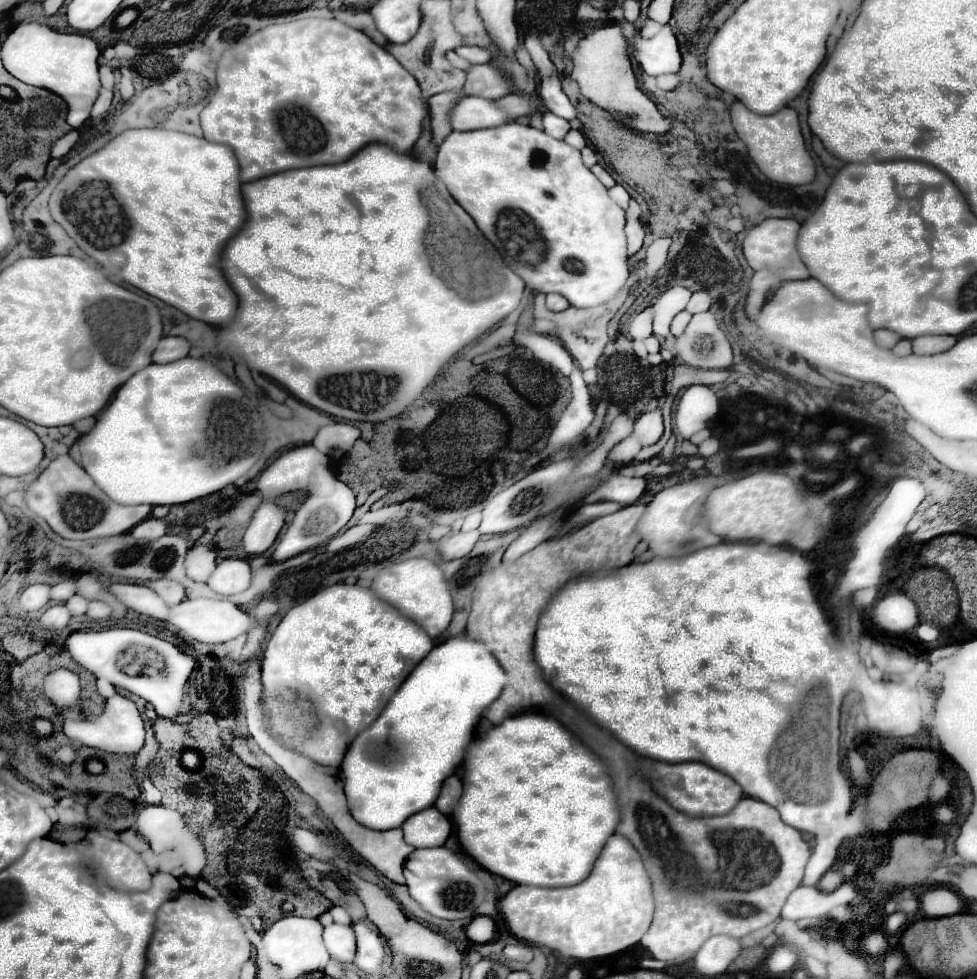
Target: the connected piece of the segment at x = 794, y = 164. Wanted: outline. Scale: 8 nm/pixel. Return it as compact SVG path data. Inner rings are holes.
M735 100L731 104L731 120L737 136L747 144L751 160L757 164L757 168L777 184L809 184L815 178L815 162L811 154L805 148L805 140L799 126L799 114L793 108L783 108L777 114L755 114L745 104Z

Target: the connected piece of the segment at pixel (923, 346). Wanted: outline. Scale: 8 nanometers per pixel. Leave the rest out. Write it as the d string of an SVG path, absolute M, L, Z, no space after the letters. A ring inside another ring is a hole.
M927 334L927 336L917 336L913 340L913 354L939 354L949 350L951 346L955 346L957 338L949 336L949 334Z

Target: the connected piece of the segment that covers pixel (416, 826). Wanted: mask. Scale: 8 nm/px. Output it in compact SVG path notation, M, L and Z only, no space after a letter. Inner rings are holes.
M427 808L407 818L401 828L405 832L405 842L413 848L431 848L443 846L453 826L445 814L439 814L435 808Z

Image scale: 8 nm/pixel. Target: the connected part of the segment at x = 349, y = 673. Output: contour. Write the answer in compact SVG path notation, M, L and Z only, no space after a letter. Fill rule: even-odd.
M333 584L293 606L275 628L263 654L263 690L267 690L267 694L303 694L303 698L315 706L319 726L315 726L315 734L311 734L311 760L319 758L323 766L331 766L331 756L335 756L337 766L345 756L347 742L351 742L381 714L407 674L429 654L431 648L431 636L417 622L377 598L371 588Z

